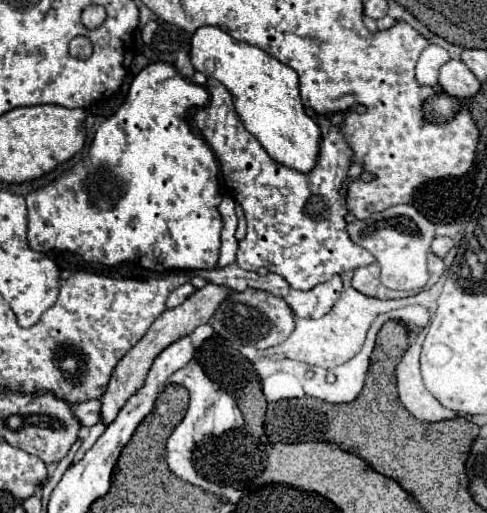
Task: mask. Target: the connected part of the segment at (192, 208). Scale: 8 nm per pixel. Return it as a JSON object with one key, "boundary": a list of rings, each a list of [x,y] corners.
{"boundary":[[[155,62],[145,66],[131,82],[129,94],[125,98],[125,102],[121,104],[121,108],[109,116],[99,130],[95,132],[95,138],[89,146],[89,166],[87,168],[73,168],[69,172],[65,172],[63,176],[59,176],[55,182],[51,182],[45,188],[39,188],[31,194],[27,194],[27,210],[29,210],[29,246],[33,250],[39,252],[49,252],[49,250],[63,250],[63,252],[73,252],[79,254],[85,262],[99,262],[105,266],[113,266],[119,262],[137,262],[139,266],[147,268],[147,270],[155,270],[155,272],[169,272],[169,270],[211,270],[217,264],[219,258],[219,246],[221,246],[221,228],[223,228],[223,220],[221,214],[217,210],[217,206],[221,204],[221,196],[219,196],[219,182],[217,182],[217,160],[213,150],[205,144],[203,138],[197,138],[191,130],[189,124],[185,120],[185,114],[189,108],[193,106],[203,106],[207,102],[209,94],[203,86],[189,82],[185,78],[181,78],[181,74],[177,74],[177,70],[173,70],[173,66],[165,64],[165,62]]]}

